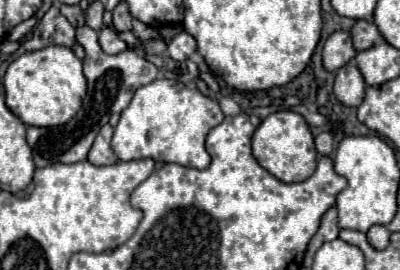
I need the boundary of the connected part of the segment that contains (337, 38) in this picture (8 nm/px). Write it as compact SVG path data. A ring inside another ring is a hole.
M334 32L326 44L324 44L324 52L322 52L322 62L326 70L338 70L340 66L346 66L352 58L356 56L356 50L352 46L352 36L350 32Z

